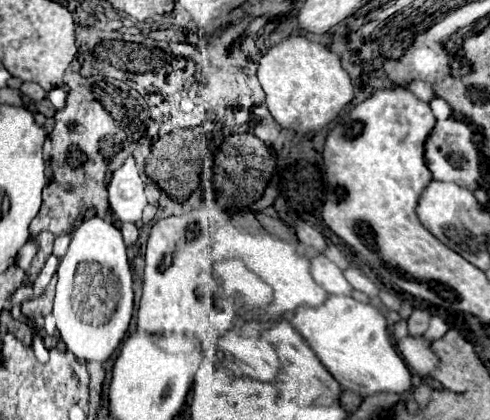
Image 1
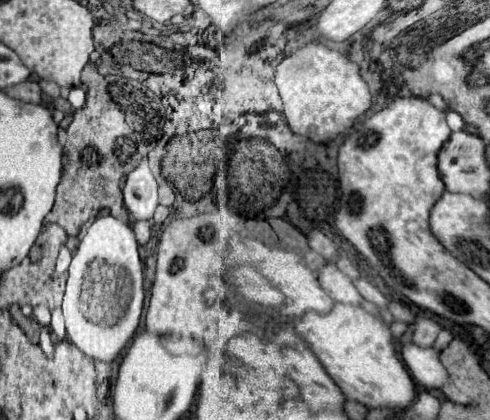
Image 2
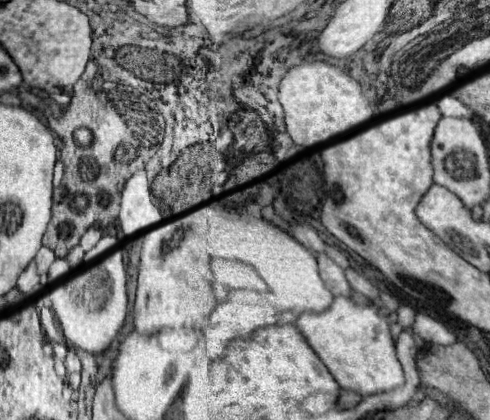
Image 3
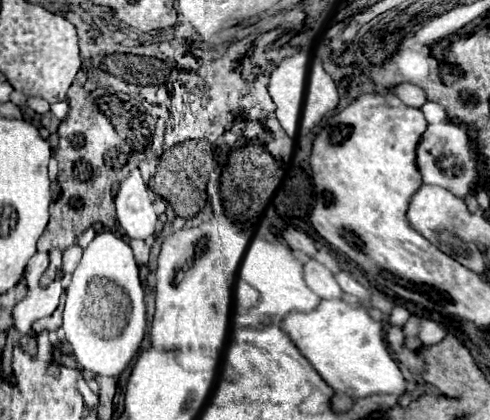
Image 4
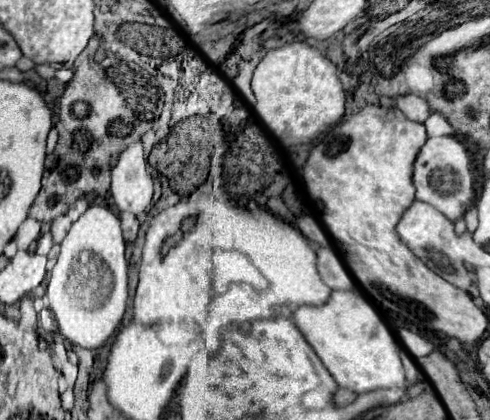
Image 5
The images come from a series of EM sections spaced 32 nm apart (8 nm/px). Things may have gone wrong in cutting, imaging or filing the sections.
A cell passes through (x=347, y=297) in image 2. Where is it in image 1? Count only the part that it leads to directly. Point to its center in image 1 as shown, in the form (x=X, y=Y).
(x=326, y=272)

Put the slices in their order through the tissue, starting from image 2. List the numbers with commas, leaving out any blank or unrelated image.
2, 1, 4, 5, 3

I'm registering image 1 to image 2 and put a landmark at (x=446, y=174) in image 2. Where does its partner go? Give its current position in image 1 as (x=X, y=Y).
(x=431, y=162)

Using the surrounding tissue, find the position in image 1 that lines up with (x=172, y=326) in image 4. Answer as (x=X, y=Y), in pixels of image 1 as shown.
(x=157, y=311)

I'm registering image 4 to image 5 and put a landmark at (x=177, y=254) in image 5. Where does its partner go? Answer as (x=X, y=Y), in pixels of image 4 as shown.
(x=191, y=279)

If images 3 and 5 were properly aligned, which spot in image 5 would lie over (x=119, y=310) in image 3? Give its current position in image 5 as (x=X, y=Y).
(x=119, y=305)

